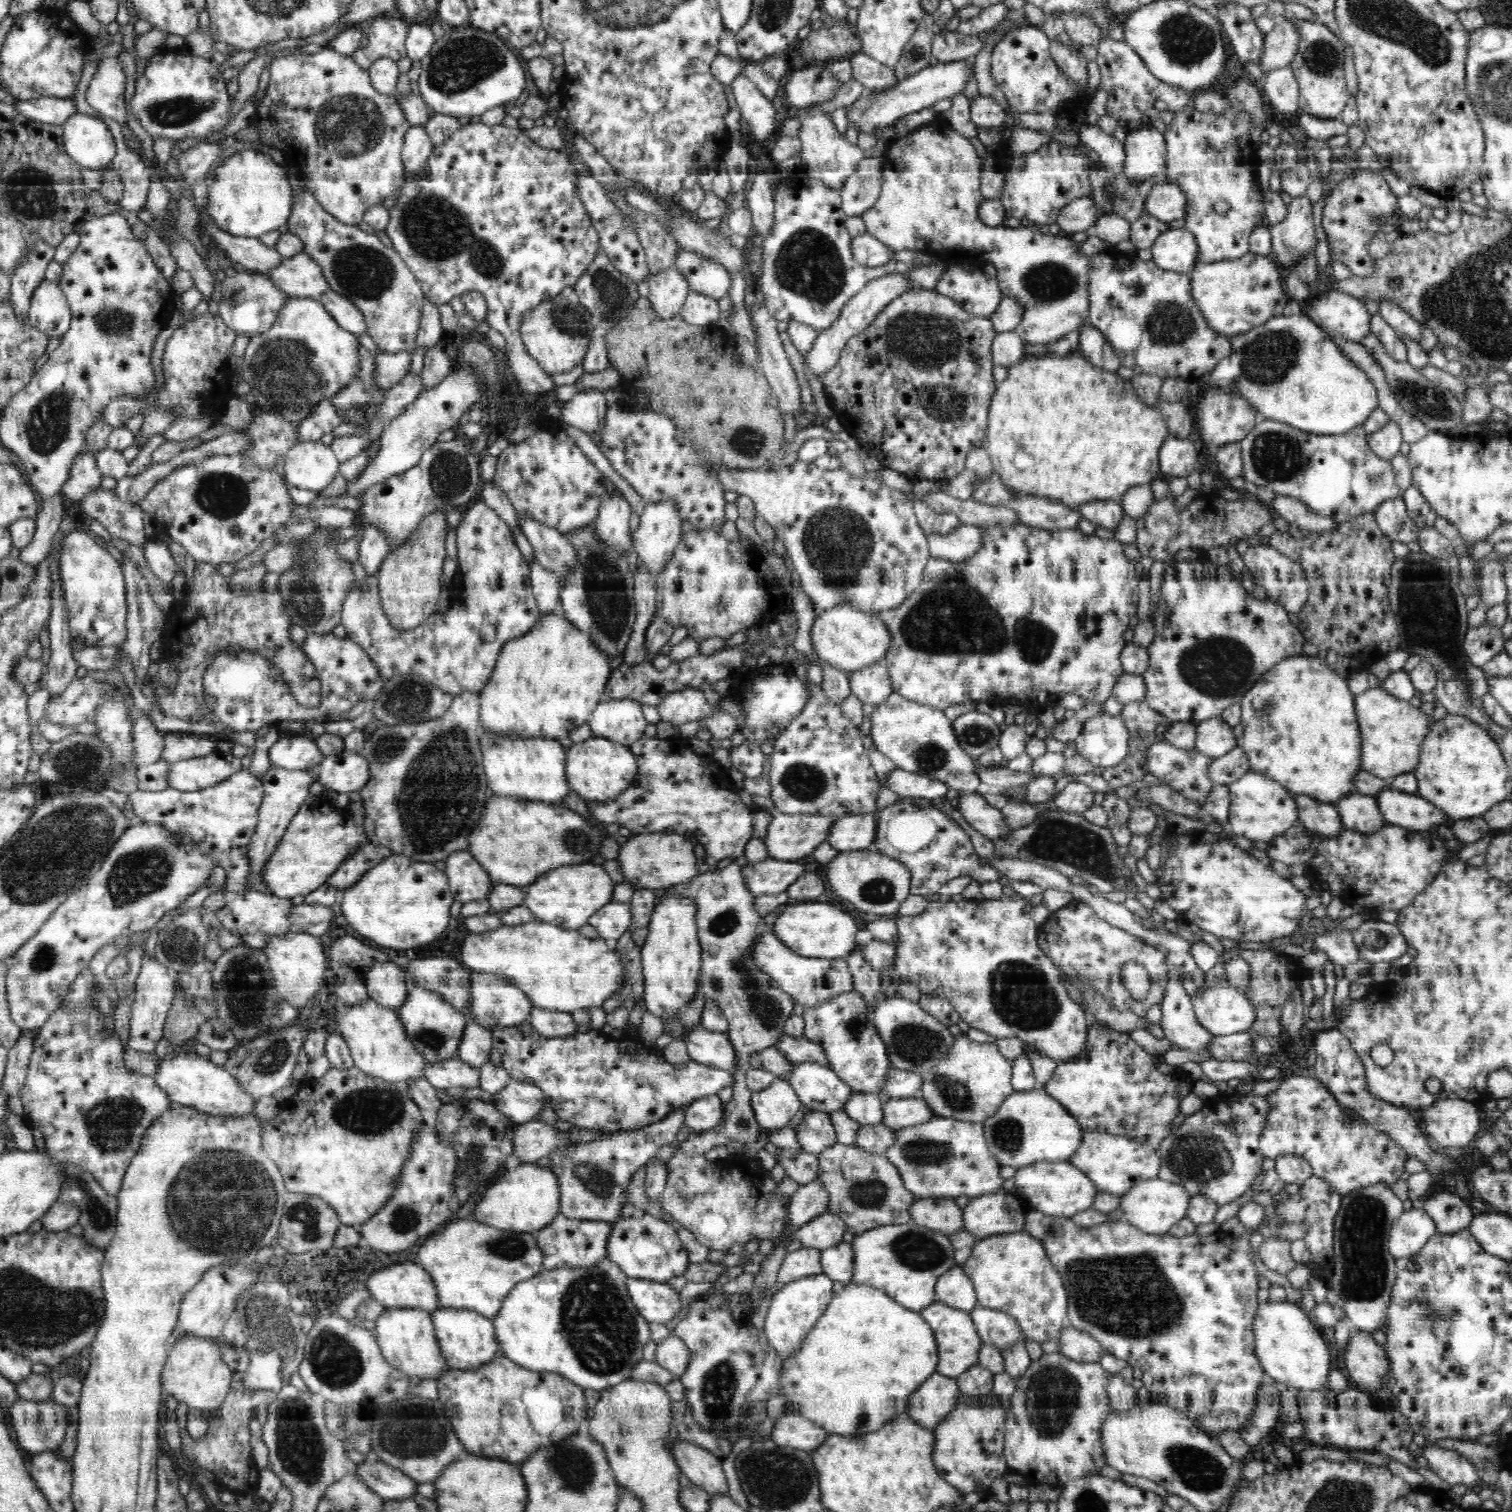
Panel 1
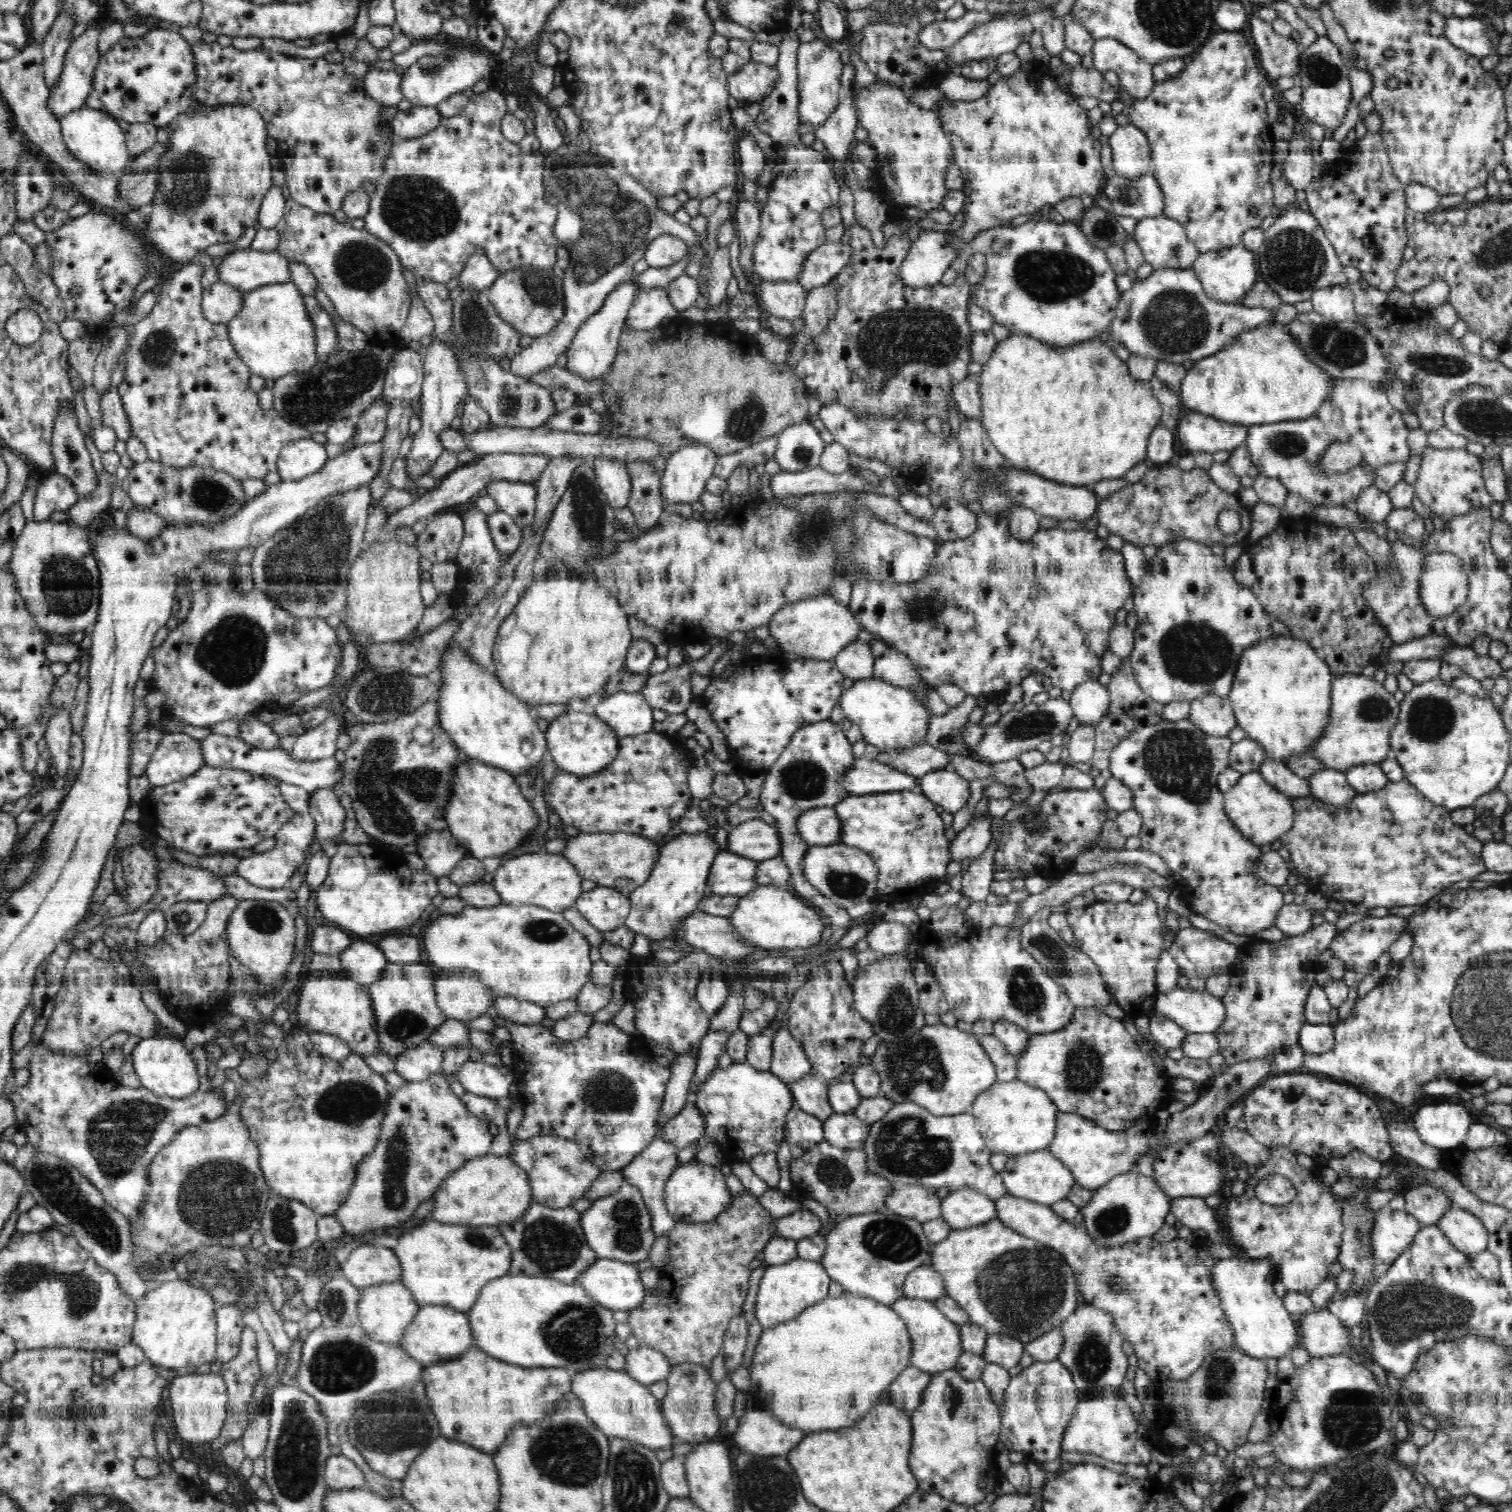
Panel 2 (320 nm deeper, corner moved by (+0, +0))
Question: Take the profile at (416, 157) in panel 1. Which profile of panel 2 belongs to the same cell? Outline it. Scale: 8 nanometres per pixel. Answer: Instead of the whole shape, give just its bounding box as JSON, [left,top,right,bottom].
[391,105,443,139]

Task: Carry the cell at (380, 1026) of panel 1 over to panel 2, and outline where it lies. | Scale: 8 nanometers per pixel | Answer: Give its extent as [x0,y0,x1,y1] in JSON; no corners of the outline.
[296,971,380,1056]

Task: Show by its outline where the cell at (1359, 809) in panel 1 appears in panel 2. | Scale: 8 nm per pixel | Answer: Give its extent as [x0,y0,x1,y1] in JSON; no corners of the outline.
[1308,769,1358,807]

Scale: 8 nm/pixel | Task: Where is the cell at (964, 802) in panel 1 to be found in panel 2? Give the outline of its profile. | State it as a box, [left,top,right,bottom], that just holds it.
[921,768,970,813]

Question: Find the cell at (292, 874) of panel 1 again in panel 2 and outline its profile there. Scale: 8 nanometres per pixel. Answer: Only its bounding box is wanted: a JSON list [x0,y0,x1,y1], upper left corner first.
[237,812,317,888]

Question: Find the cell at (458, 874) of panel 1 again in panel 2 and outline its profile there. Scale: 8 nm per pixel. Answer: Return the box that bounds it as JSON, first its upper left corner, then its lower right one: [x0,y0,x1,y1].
[414,828,468,878]

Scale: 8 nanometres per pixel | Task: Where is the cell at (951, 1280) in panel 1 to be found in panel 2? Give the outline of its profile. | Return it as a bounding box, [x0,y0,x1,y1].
[903,1266,946,1301]

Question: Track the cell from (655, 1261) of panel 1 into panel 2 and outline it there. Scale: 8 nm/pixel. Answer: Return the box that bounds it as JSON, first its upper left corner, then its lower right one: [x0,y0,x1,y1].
[580,1183,656,1265]

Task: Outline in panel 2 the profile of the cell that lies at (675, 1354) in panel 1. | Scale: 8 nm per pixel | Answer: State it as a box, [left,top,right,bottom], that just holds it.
[623,1345,671,1385]

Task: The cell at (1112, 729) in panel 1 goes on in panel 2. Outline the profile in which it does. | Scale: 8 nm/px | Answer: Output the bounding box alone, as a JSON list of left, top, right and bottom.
[1069,680,1111,726]

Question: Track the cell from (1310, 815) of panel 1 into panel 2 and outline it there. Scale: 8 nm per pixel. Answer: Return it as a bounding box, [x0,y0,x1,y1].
[1257,758,1312,798]

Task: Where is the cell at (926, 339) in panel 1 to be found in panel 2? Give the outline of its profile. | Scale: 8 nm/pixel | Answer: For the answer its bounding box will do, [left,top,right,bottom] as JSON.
[795,218,973,421]

